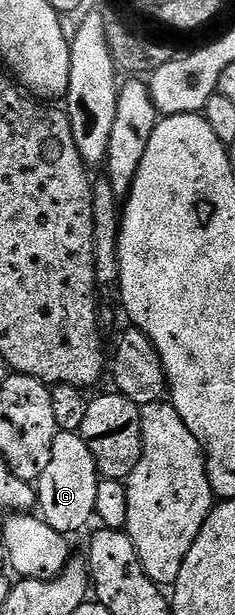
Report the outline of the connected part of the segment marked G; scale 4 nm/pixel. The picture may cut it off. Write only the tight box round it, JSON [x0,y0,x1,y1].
[35,432,99,535]

